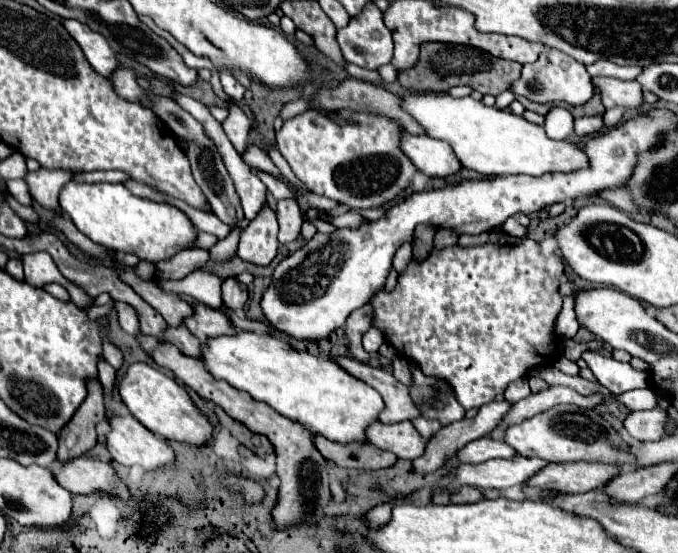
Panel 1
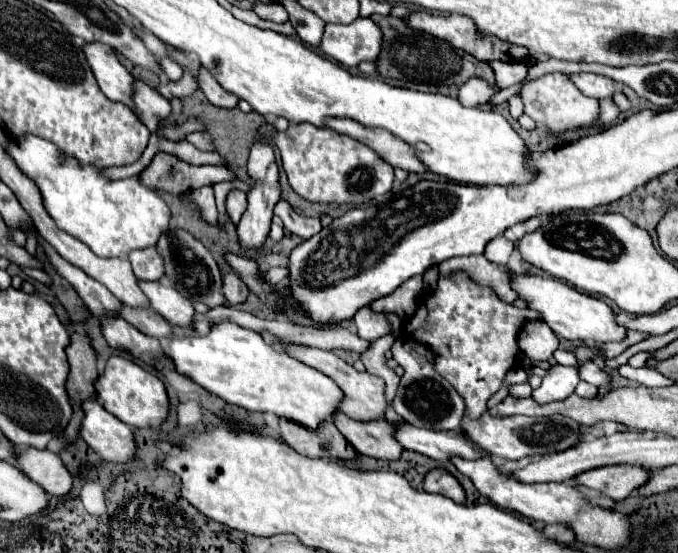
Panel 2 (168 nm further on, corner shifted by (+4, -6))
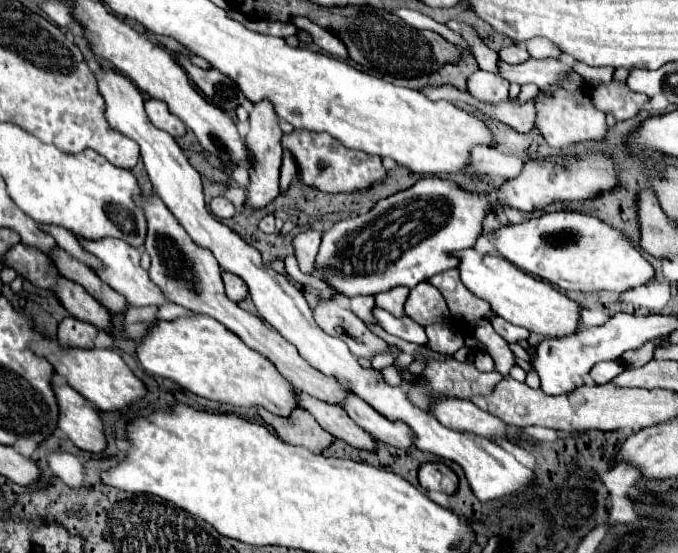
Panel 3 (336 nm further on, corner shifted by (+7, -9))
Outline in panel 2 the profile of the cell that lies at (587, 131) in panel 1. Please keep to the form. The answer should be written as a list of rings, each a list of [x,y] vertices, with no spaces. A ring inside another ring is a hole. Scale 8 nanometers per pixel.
[[[601,100],[601,114],[599,114],[601,124],[611,124],[619,114],[621,114],[621,110],[617,108],[617,104],[613,100]]]

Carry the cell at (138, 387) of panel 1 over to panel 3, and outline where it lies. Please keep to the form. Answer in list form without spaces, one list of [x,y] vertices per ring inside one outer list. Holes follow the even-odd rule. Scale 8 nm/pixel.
[[[44,339],[40,343],[32,343],[32,349],[38,355],[48,357],[54,365],[54,371],[58,375],[62,375],[68,381],[68,385],[72,389],[76,389],[80,395],[84,395],[98,411],[122,411],[128,405],[136,403],[138,399],[144,399],[148,393],[144,381],[140,377],[136,377],[128,369],[128,365],[124,363],[124,359],[118,353],[114,353],[112,349],[62,351],[62,347],[54,345],[50,339]]]

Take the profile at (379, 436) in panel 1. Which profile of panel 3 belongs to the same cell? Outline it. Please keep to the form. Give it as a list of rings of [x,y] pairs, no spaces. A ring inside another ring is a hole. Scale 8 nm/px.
[[[300,393],[300,405],[310,411],[316,421],[332,433],[336,439],[348,443],[354,449],[364,449],[364,451],[376,451],[376,441],[372,435],[368,435],[362,427],[358,427],[342,407],[330,405],[330,403],[320,403],[318,399],[312,399],[310,395]]]

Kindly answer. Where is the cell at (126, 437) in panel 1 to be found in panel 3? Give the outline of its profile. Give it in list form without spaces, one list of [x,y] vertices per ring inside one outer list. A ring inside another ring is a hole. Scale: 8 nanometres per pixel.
[[[54,385],[54,391],[60,405],[58,427],[70,437],[70,441],[78,449],[102,453],[108,441],[104,433],[104,423],[94,405],[88,399],[84,399],[78,391],[74,391],[70,385]]]

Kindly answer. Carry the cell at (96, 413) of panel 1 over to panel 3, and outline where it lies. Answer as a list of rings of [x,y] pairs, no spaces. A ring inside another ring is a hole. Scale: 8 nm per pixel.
[[[66,317],[58,325],[58,345],[64,349],[76,347],[76,349],[92,349],[94,347],[94,337],[98,329],[78,321],[76,317]]]

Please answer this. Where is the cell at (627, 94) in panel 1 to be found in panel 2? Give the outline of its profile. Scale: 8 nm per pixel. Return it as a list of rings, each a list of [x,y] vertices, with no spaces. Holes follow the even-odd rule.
[[[569,74],[569,80],[587,96],[593,96],[597,100],[601,98],[611,98],[613,90],[615,90],[615,82],[607,76],[599,76],[599,74]]]

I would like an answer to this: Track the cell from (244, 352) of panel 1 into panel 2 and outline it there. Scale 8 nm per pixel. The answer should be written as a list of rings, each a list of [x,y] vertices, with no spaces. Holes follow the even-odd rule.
[[[233,322],[213,324],[205,336],[169,338],[163,352],[165,358],[173,362],[179,374],[191,378],[209,394],[215,394],[225,402],[241,406],[251,412],[273,412],[307,428],[317,428],[323,420],[331,420],[331,416],[337,412],[337,404],[343,398],[343,392],[337,388],[337,384],[331,378],[327,378],[321,372],[315,372],[315,368],[307,368],[299,360],[291,360],[291,356],[285,356],[283,352],[275,352],[275,348],[265,344],[265,340],[257,332],[241,328]]]

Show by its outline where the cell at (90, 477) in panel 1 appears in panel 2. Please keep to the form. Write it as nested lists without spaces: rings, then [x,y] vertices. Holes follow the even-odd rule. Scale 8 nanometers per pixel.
[[[15,446],[15,466],[51,496],[65,496],[71,490],[73,478],[69,470],[61,458],[49,450]]]

